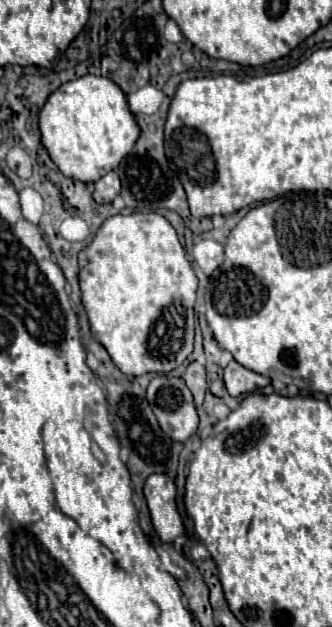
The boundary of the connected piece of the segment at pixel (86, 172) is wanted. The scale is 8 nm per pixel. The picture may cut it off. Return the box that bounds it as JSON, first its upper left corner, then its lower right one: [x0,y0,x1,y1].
[40,74,140,184]

